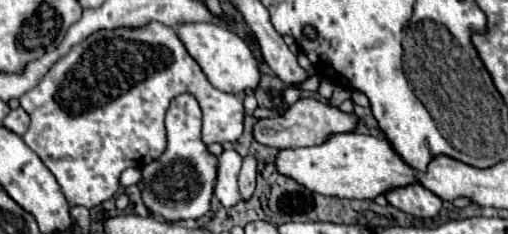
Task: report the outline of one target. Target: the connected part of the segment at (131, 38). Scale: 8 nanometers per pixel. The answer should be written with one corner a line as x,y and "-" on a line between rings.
149,22
141,28
115,28
115,30
97,30
93,32
89,38
85,38
83,42
75,44
69,54
65,54
59,62
55,62
47,74
41,78
41,82
29,90
27,94
23,94
19,98
21,106
25,108
25,112
31,116
31,124
29,124
29,130
25,132
23,140
25,144
43,160
43,164
51,170
51,174
55,176
55,180
59,182
69,206
85,206
85,208
93,208
93,206
99,206
103,204
105,200
109,200
111,196
115,196
115,192
119,190
119,176
125,168
131,168
131,166
143,166
145,162
151,162
153,158
159,158
161,152
165,150
165,112
169,108
169,102
179,96
179,94
193,94
199,102
199,108
201,108
202,114
202,140
208,146
211,142
235,142
241,132
243,132
243,118
245,118
245,110
243,110
243,98
245,98
245,92
237,92
237,94
227,94
227,92
221,92
217,88
213,88
209,84
209,80
205,78
205,74
201,72
201,68
197,66
197,62
193,62
193,58
187,54
187,50
183,48
181,40
177,38
175,30
161,24
161,22

